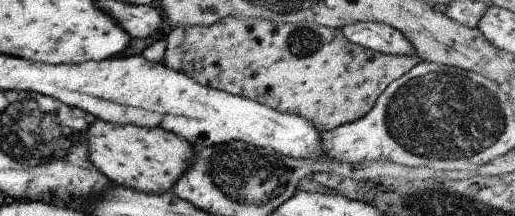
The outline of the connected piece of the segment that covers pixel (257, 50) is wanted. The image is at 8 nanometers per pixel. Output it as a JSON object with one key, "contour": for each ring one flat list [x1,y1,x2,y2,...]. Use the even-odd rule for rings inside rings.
{"contour":[[226,17,208,27,177,26,175,29,172,29,167,36,164,36,164,40,167,43,166,53,164,53,164,60,162,63,166,65,166,67,170,67,170,69,174,71,182,71,182,73,185,73,186,76,190,77,193,81,196,81,196,83,200,83,202,86,212,87,213,89,252,99,252,101,258,101,258,103,268,105,268,107,272,107,272,109,276,109,276,111,280,111,281,113,292,113,293,115,306,117,308,121,314,123,314,127,318,127,318,131,322,132,337,129,342,125,357,121,364,115,367,115,376,104,382,91,385,91,390,83,393,83,396,79,405,75,412,69,412,67,415,67,422,61,416,52,412,53,412,55,393,55,367,49,366,47,362,47,362,45,351,43,342,34,340,28,335,29,323,26,316,21,308,22,305,20,296,23,275,23,274,21,261,18,238,19,236,17]]}

